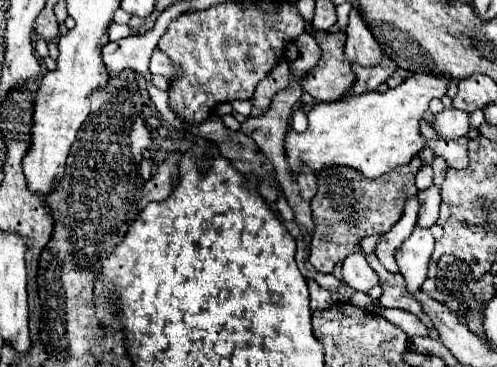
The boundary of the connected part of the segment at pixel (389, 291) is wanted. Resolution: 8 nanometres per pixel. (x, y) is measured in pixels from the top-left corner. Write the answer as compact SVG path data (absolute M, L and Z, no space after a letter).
M368 253L368 265L378 273L378 277L380 277L380 287L382 287L382 297L380 297L380 305L382 307L398 307L398 309L404 309L404 311L410 311L410 313L414 313L418 319L422 319L424 321L424 325L428 327L428 315L422 311L422 307L420 307L420 303L412 297L412 295L408 295L406 291L404 291L404 279L402 279L402 275L400 273L390 273L390 271L386 271L382 265L380 265L380 261L376 259L376 255L374 253Z

